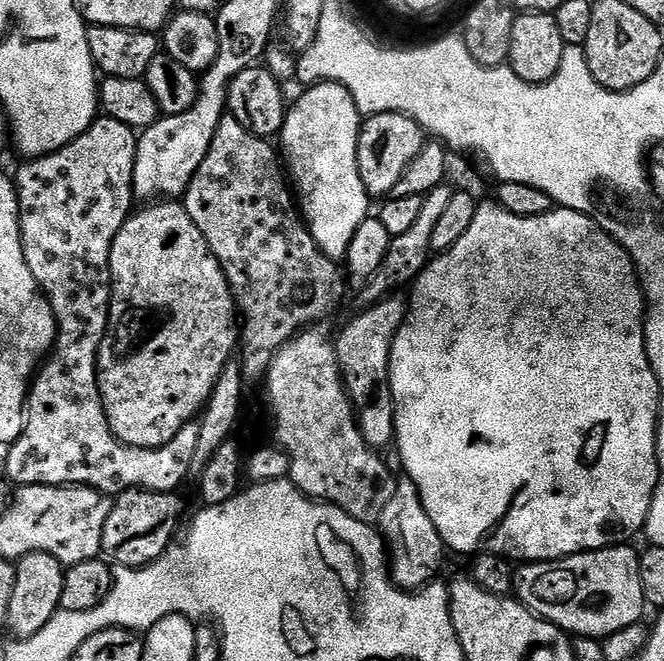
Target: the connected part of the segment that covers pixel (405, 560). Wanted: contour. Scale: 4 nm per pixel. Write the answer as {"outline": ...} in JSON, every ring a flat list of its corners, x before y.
{"outline":[[401,475,397,479,395,494,382,510,378,528,390,547,390,575,393,583,411,592,427,587,437,577,435,575,442,564,446,546,421,504,417,487,408,476]]}

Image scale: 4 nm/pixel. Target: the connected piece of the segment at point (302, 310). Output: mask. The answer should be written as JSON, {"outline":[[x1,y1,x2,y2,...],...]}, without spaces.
{"outline":[[231,114,225,115,214,134,214,138,210,142,210,150,206,150,206,158,202,158,202,166,198,166,198,170,194,174,187,192,182,197,186,214,190,214,190,218,194,218,194,226,198,226,198,230,202,230,202,238,206,238,210,250,218,258,224,275,228,278,228,284,231,286,235,299,238,301,238,308,242,313,242,352,244,348,244,372,242,368,242,376,243,379,245,376,246,379,256,380,256,382,263,381,268,367,272,364,272,357,276,355,276,352,287,340,291,340,296,333,305,331,309,326,319,325,316,324,319,320,324,320,327,316,335,314,336,304,343,302,344,288,346,289,345,273,341,269,339,272,336,269,339,268,337,261,330,259,320,249,318,242,314,242,307,224,304,223,298,211,298,204,294,199,293,189,286,179,286,172,282,167,281,157,278,155,277,149,275,152,270,145,272,144,267,139,255,136,250,130,246,130,246,127,236,121]]}

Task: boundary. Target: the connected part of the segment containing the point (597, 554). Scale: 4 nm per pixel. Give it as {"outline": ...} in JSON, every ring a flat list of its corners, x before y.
{"outline":[[627,543,616,545,615,548,603,548,593,552,579,552,568,556,564,560,549,560,547,562,528,562,524,569,516,572,515,595,521,604,525,604,530,611,549,620,557,628,563,628,573,637,590,636,593,638,607,638,618,630,631,624,641,623,646,601,642,590,640,577,640,552,628,548]]}

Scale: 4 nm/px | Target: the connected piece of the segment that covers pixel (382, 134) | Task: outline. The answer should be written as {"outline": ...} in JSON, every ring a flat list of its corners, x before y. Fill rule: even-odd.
{"outline":[[387,112,377,116,369,116,363,121,358,146,358,170,362,178,362,186,369,197,387,197,398,186,398,178,418,158,424,149,426,133,418,122,409,116,397,112]]}

